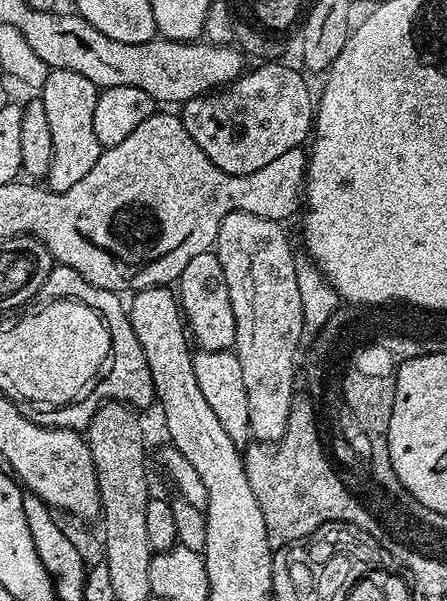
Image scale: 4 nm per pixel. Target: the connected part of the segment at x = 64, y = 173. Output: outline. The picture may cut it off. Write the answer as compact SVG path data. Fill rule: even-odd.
M52 68L47 73L41 99L45 115L49 118L49 126L53 130L53 166L49 166L45 184L53 192L64 192L73 186L73 182L81 182L81 178L93 170L93 162L97 162L101 149L97 134L93 134L93 106L98 97L95 84L89 82L85 74L60 68Z

